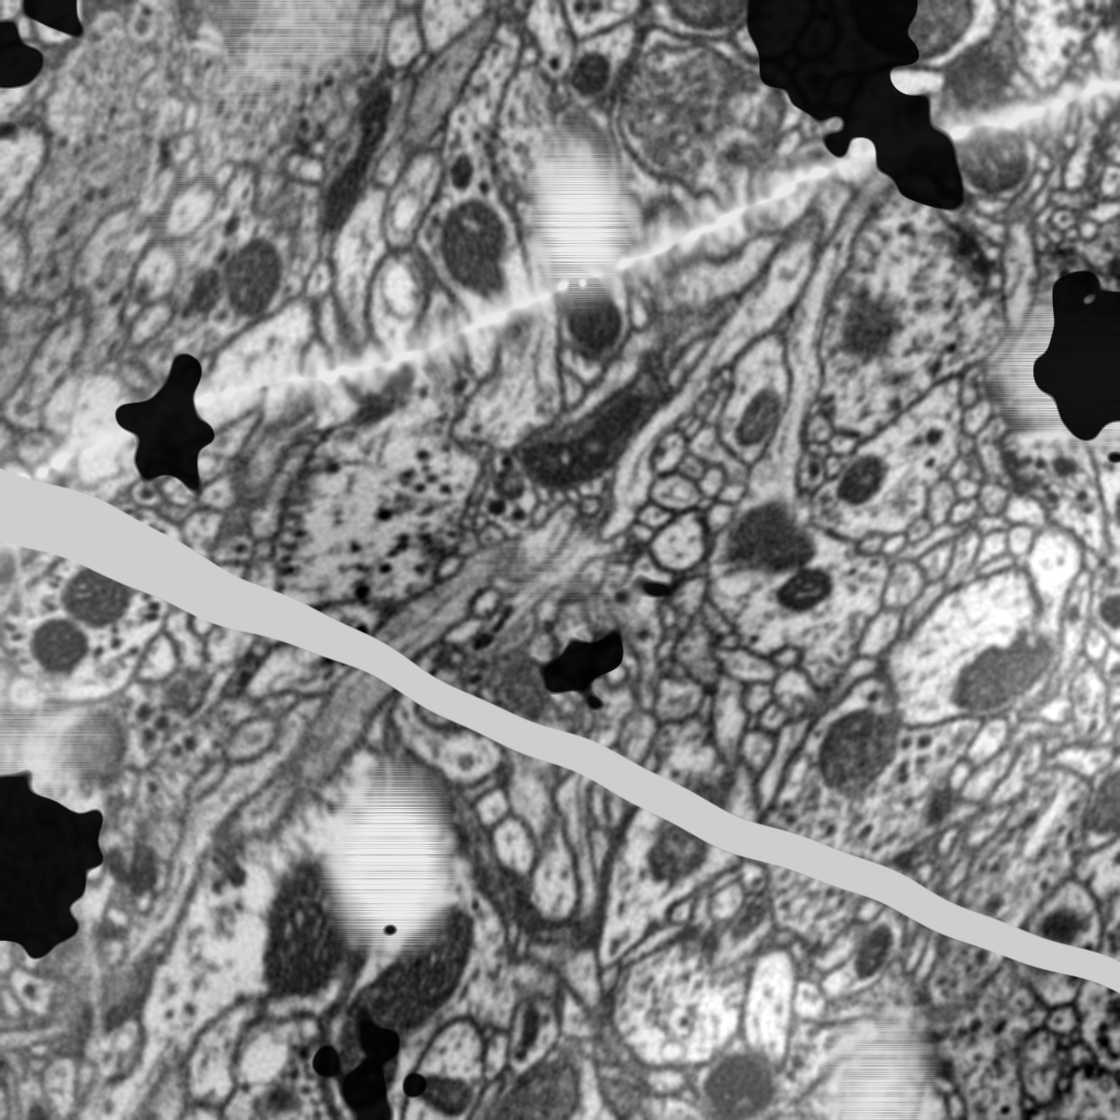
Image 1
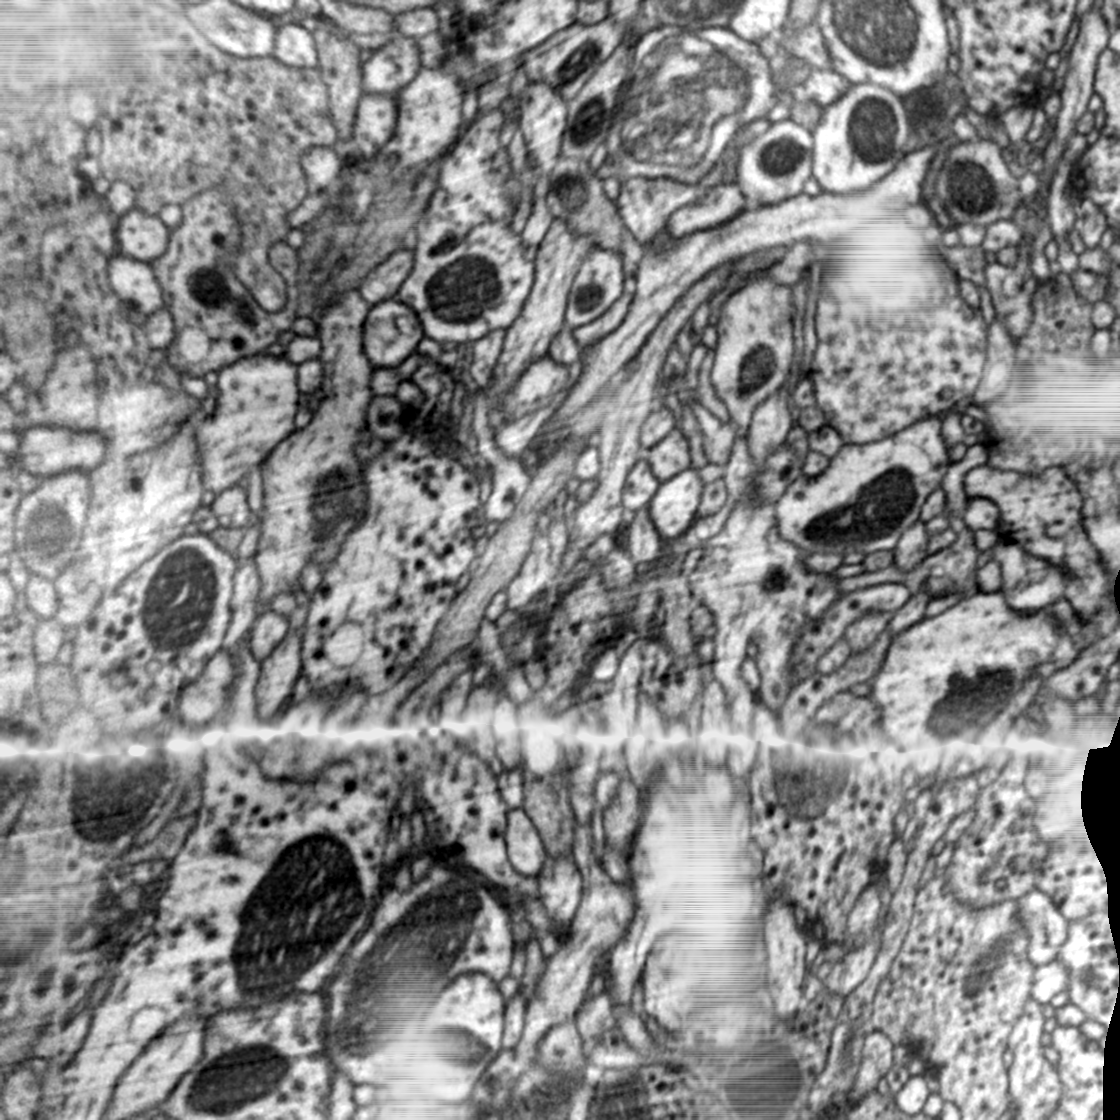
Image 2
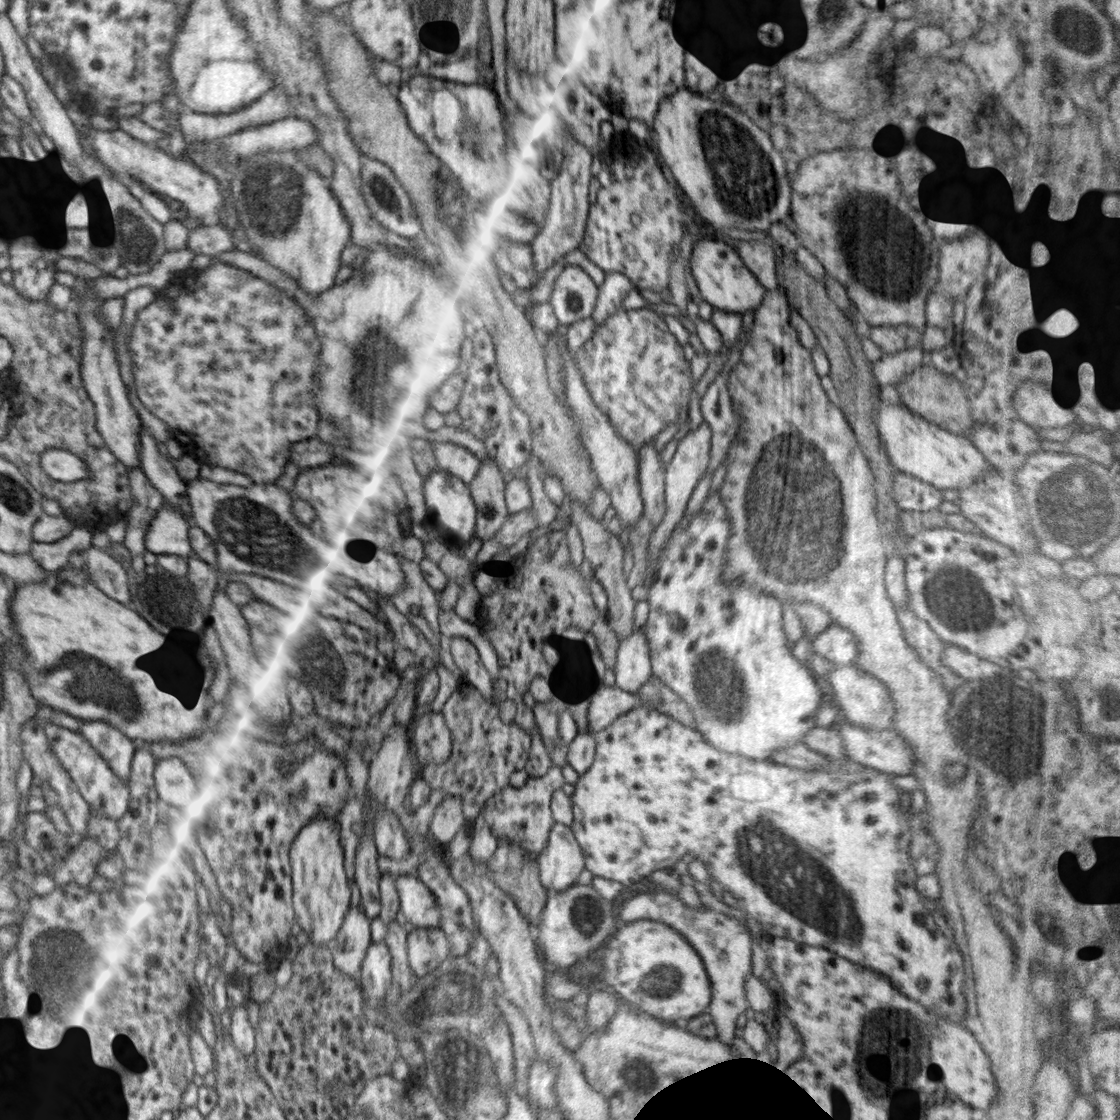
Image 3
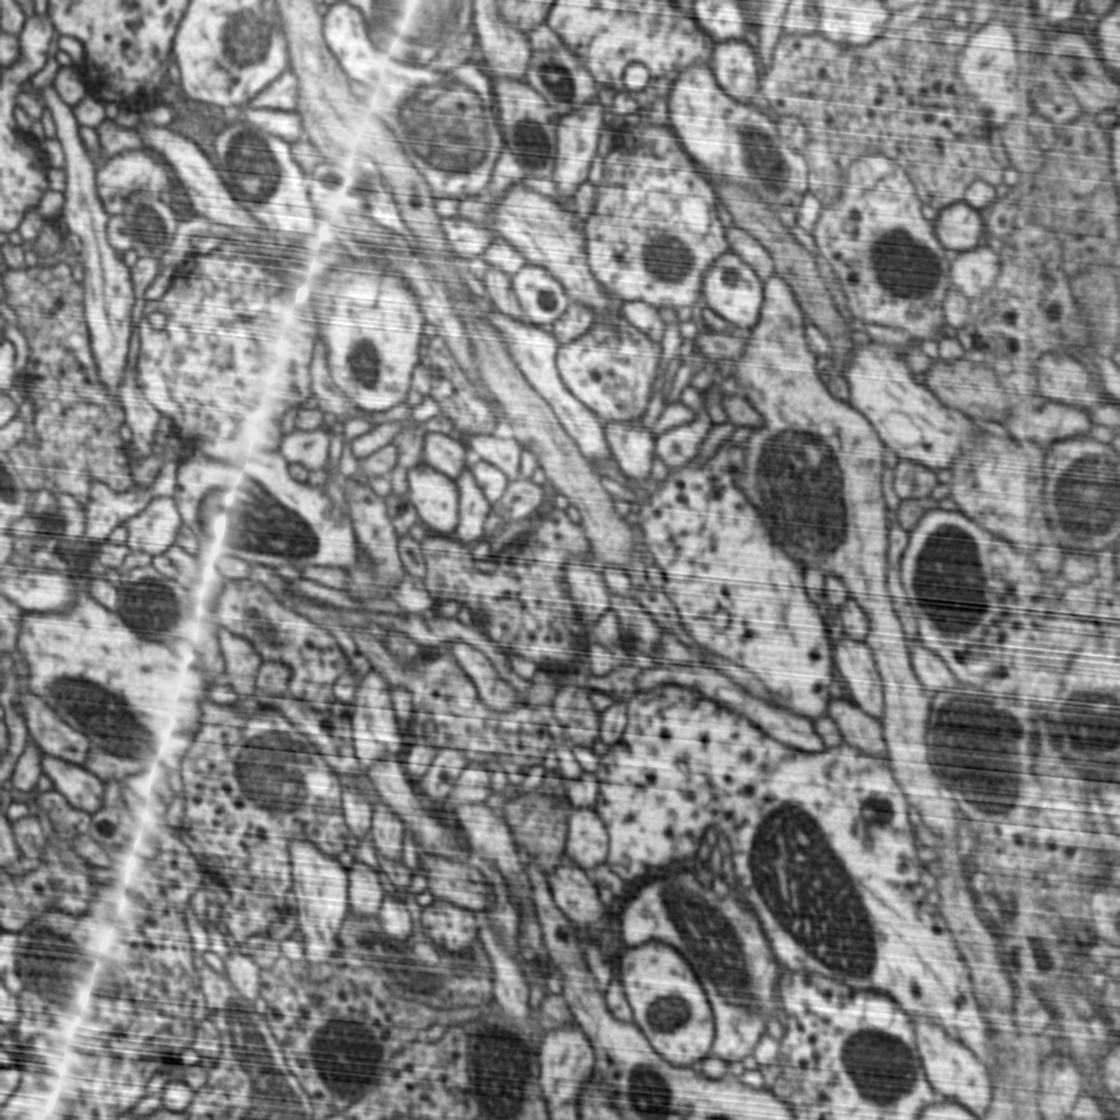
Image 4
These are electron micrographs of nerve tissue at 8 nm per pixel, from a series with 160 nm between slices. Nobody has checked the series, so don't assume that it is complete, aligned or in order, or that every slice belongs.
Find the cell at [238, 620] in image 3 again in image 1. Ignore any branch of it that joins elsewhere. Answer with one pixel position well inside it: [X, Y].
[942, 499]

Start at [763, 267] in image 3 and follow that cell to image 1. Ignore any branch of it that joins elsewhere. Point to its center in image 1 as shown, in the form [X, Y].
[404, 209]

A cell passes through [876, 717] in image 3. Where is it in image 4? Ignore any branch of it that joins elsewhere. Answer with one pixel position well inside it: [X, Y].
[852, 658]

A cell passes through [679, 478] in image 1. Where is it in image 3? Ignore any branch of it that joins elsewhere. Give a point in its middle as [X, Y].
[454, 459]

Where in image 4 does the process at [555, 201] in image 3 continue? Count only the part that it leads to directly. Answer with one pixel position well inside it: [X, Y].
[578, 134]

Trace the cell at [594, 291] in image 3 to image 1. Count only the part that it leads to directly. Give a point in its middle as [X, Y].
[593, 301]

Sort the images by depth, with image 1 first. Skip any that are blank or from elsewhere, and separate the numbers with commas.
1, 2, 4, 3

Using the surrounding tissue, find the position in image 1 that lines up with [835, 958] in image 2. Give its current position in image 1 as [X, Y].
[830, 972]

